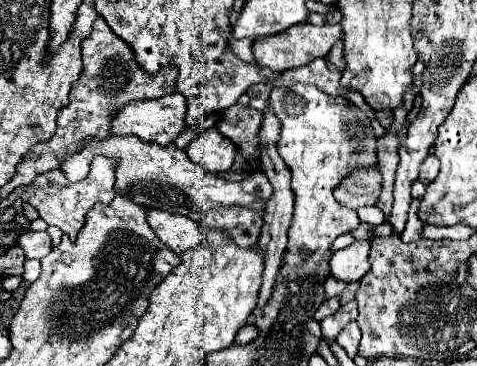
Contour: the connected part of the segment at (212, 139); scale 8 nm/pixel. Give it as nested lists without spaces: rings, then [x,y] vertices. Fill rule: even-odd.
[[[209,128],[203,134],[199,134],[185,148],[185,152],[193,162],[201,164],[209,172],[219,172],[219,174],[227,172],[237,156],[235,144],[229,138],[221,136],[215,128]]]

